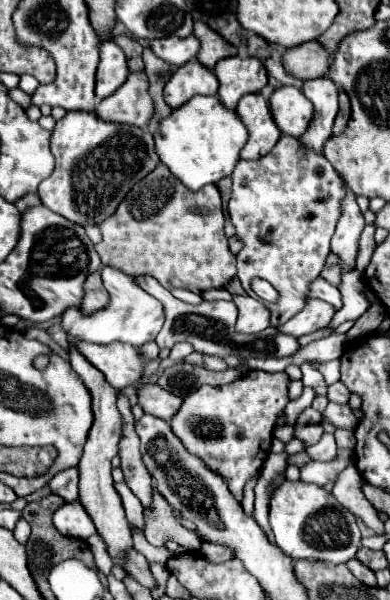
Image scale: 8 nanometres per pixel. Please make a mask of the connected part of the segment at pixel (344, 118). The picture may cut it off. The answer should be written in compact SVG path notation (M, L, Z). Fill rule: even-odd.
M341 90L339 92L339 114L335 118L335 126L333 126L333 134L341 134L349 122L349 116L351 116L351 104L349 104L349 98L347 94Z

